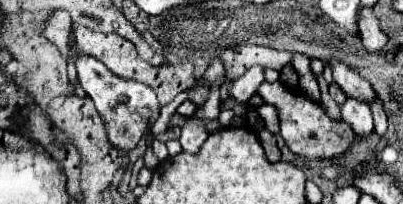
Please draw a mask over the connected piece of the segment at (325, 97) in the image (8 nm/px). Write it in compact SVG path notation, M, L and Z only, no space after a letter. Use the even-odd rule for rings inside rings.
M316 75L316 79L318 84L320 84L320 92L322 92L322 102L320 102L320 106L324 108L324 112L332 118L332 120L340 120L342 116L340 116L340 106L332 100L332 96L328 94L328 84L324 82L323 75Z

